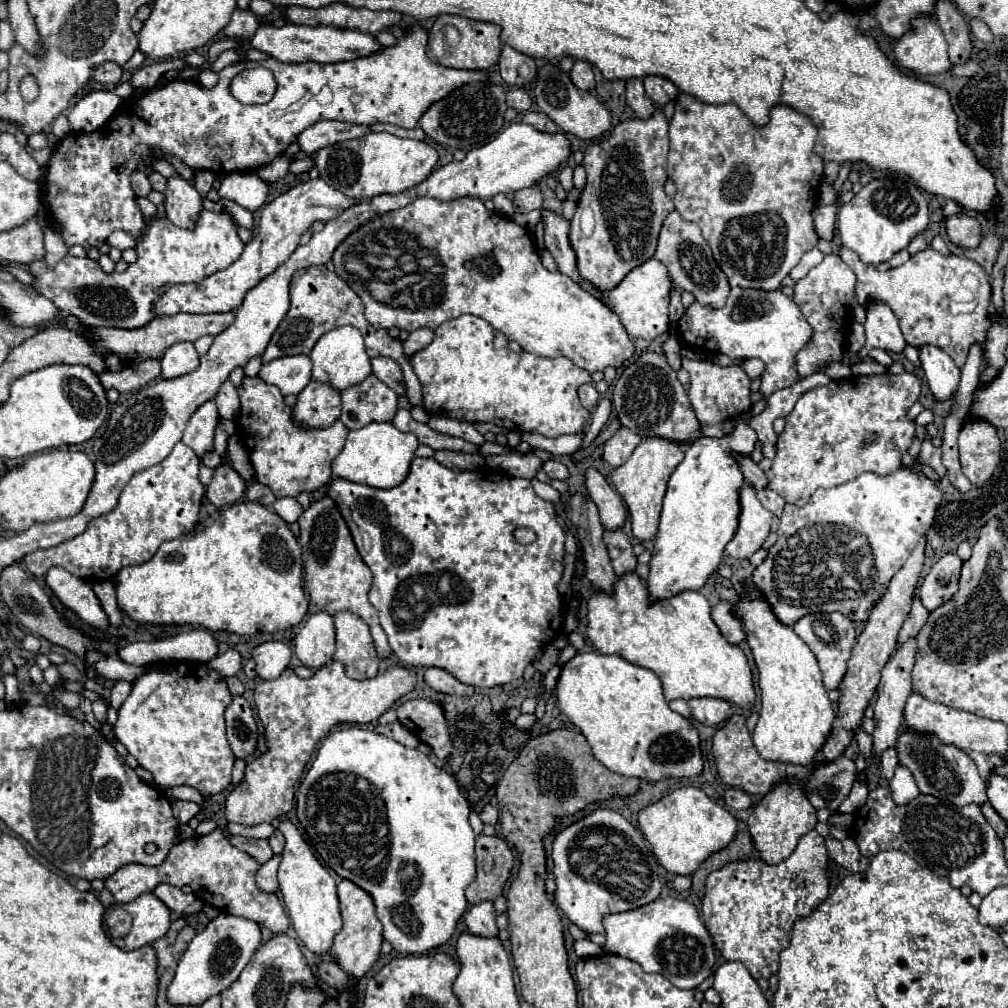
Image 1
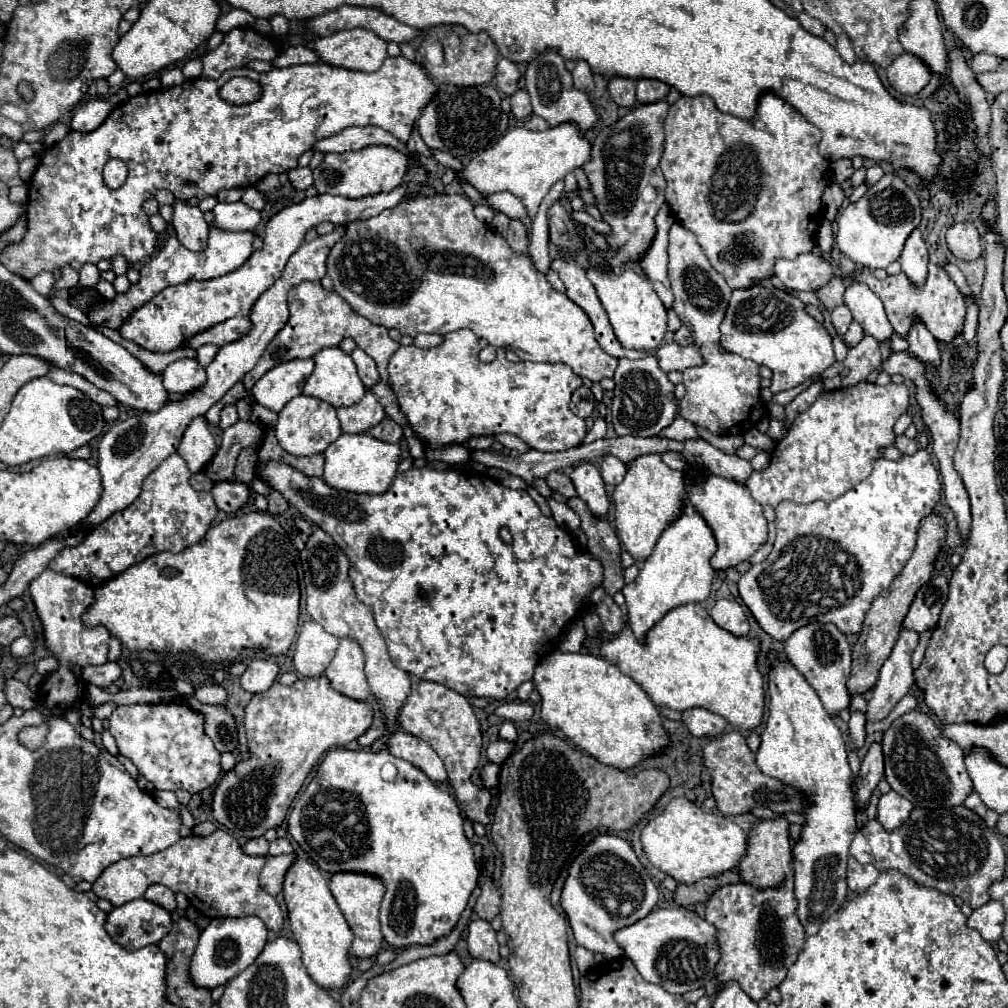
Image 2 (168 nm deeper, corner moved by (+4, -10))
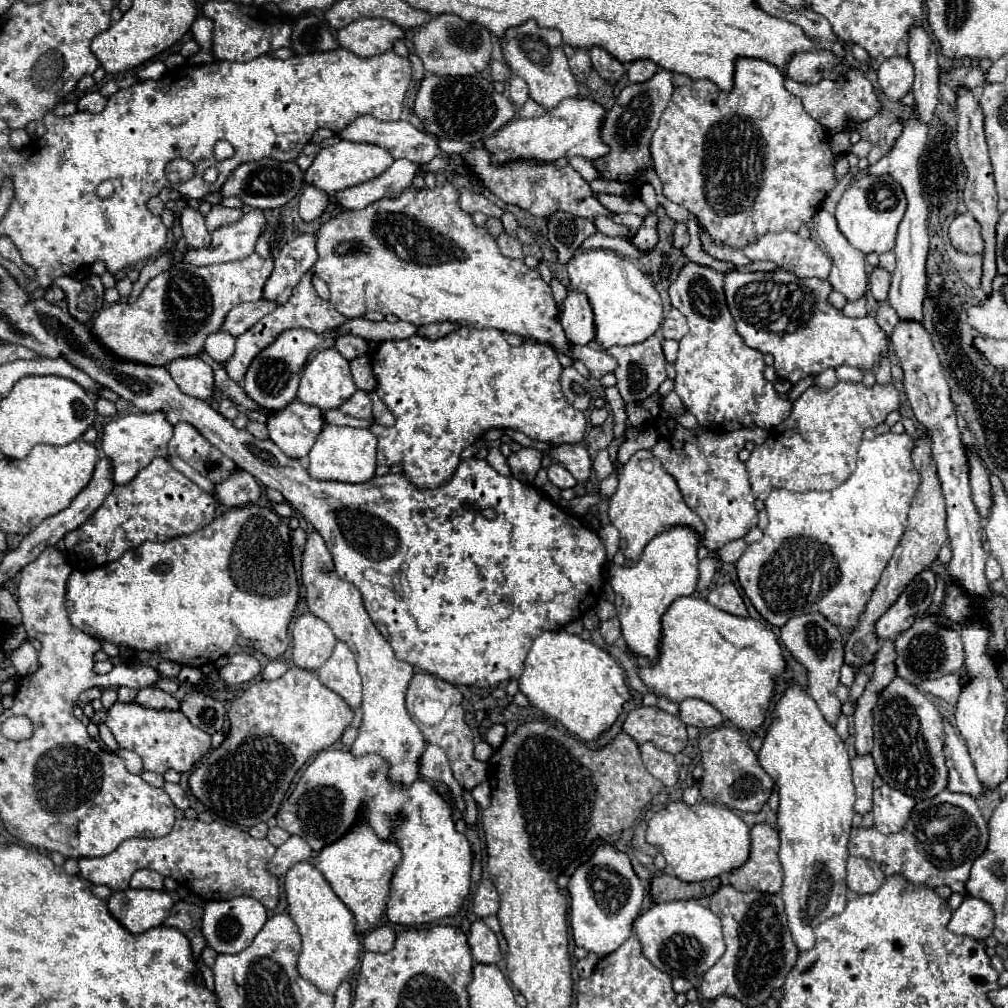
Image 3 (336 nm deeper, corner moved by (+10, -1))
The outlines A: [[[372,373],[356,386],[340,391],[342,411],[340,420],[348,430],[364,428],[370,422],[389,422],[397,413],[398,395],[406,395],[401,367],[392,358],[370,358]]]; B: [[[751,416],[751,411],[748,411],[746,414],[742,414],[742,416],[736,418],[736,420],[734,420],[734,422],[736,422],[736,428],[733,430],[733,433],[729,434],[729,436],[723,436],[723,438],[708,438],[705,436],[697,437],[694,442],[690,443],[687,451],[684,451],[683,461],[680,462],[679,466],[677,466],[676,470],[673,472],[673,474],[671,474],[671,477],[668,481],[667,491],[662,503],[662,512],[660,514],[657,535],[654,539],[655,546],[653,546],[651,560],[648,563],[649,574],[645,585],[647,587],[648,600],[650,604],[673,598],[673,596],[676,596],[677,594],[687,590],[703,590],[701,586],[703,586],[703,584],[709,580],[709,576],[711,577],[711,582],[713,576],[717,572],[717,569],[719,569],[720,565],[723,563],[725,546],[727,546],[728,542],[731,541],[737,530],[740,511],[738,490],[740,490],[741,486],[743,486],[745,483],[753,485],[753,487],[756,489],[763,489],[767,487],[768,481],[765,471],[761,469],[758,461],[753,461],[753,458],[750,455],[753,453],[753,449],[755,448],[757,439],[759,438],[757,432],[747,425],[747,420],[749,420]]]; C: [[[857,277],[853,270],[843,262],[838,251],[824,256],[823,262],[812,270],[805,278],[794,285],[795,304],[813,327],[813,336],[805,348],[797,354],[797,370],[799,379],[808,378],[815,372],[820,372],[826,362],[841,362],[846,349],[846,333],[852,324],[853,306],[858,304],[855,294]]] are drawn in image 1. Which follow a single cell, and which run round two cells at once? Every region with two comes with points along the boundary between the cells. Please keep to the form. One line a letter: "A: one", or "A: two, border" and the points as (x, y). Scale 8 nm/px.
A: two, border (371, 373), (384, 383), (397, 395)
B: two, border (749, 455), (735, 452), (732, 454), (745, 482)
C: one

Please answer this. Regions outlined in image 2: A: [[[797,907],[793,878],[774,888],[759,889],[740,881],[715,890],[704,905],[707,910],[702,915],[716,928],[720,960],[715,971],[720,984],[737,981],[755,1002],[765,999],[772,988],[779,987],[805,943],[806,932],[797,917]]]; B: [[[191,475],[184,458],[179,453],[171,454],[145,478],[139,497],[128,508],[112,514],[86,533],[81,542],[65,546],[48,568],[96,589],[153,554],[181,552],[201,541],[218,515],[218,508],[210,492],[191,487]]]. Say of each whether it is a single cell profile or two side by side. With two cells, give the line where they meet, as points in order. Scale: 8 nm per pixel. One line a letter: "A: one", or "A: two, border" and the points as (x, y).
A: one
B: one

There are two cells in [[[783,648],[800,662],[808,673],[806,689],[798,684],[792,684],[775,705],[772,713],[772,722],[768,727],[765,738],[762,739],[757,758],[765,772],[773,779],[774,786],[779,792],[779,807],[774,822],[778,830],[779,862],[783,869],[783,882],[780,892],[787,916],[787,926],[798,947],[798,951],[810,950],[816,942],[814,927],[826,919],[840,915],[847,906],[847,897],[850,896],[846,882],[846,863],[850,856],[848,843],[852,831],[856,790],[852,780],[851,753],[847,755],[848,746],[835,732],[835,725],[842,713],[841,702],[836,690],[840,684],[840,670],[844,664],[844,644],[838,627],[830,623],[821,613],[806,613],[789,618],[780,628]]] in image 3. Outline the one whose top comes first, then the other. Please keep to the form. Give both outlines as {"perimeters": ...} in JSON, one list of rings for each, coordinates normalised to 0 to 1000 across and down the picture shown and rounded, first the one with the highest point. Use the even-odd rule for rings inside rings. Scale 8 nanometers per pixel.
{"perimeters":[[[[800,608],[783,613],[781,618],[774,623],[777,643],[794,657],[802,668],[801,688],[813,700],[816,712],[824,721],[828,722],[832,709],[835,707],[834,696],[829,685],[833,679],[833,665],[837,659],[837,639],[831,622],[823,618],[814,608]]],[[[786,679],[769,699],[766,716],[759,732],[756,733],[751,752],[759,766],[767,773],[773,786],[773,801],[768,815],[772,823],[773,855],[777,862],[777,875],[774,885],[781,909],[781,919],[792,939],[792,943],[804,942],[810,935],[808,920],[819,912],[833,908],[840,899],[843,889],[839,875],[839,856],[843,849],[841,836],[845,824],[849,784],[845,774],[844,747],[840,749],[841,740],[836,736],[829,724],[816,712],[813,700],[803,690],[800,684]]]]}

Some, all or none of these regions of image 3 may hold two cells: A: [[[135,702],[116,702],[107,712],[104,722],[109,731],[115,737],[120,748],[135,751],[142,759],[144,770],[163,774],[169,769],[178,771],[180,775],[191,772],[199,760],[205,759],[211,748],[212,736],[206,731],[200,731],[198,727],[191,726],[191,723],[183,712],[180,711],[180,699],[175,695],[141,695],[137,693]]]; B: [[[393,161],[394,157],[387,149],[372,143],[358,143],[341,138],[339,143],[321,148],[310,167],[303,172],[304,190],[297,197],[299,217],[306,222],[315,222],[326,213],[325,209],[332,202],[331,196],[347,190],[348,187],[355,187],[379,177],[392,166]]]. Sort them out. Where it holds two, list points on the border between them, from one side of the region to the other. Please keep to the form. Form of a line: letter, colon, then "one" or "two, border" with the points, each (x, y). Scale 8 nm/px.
A: two, border (135, 702), (149, 708), (179, 710)
B: two, border (304, 184), (316, 186), (330, 196)

